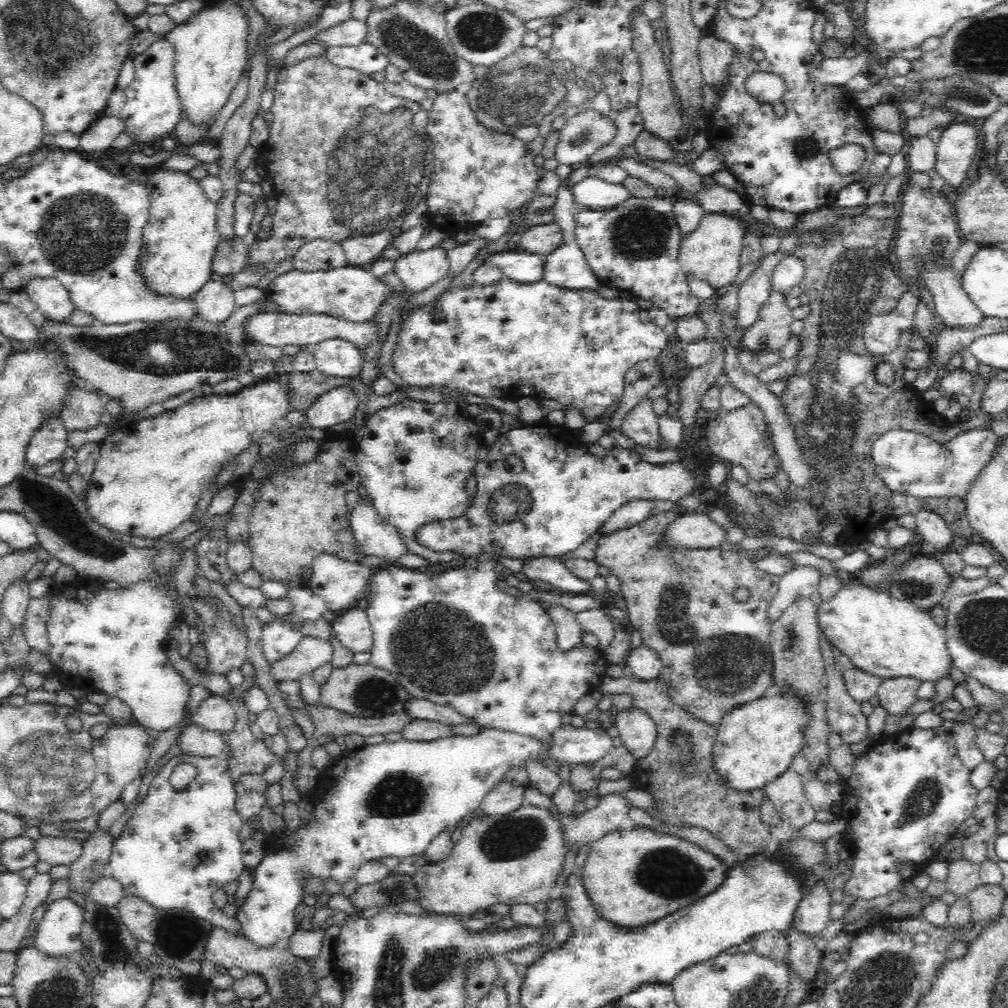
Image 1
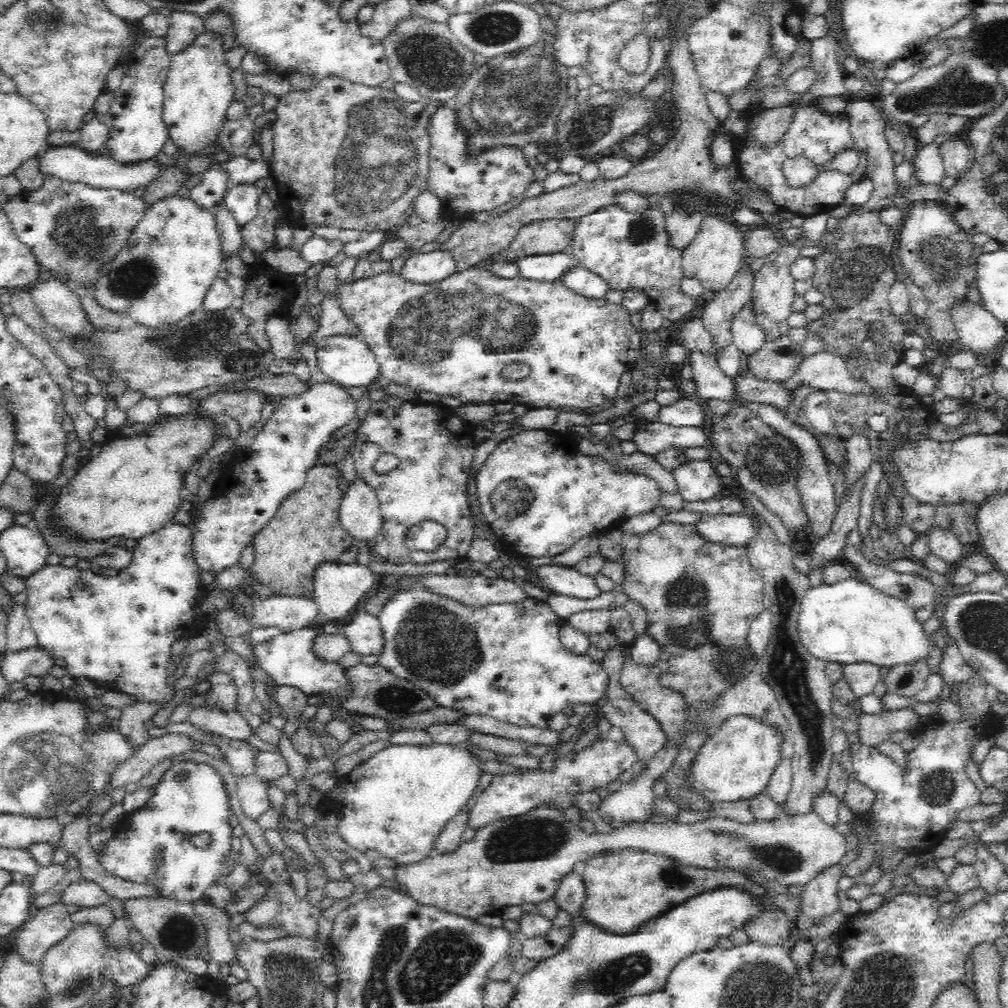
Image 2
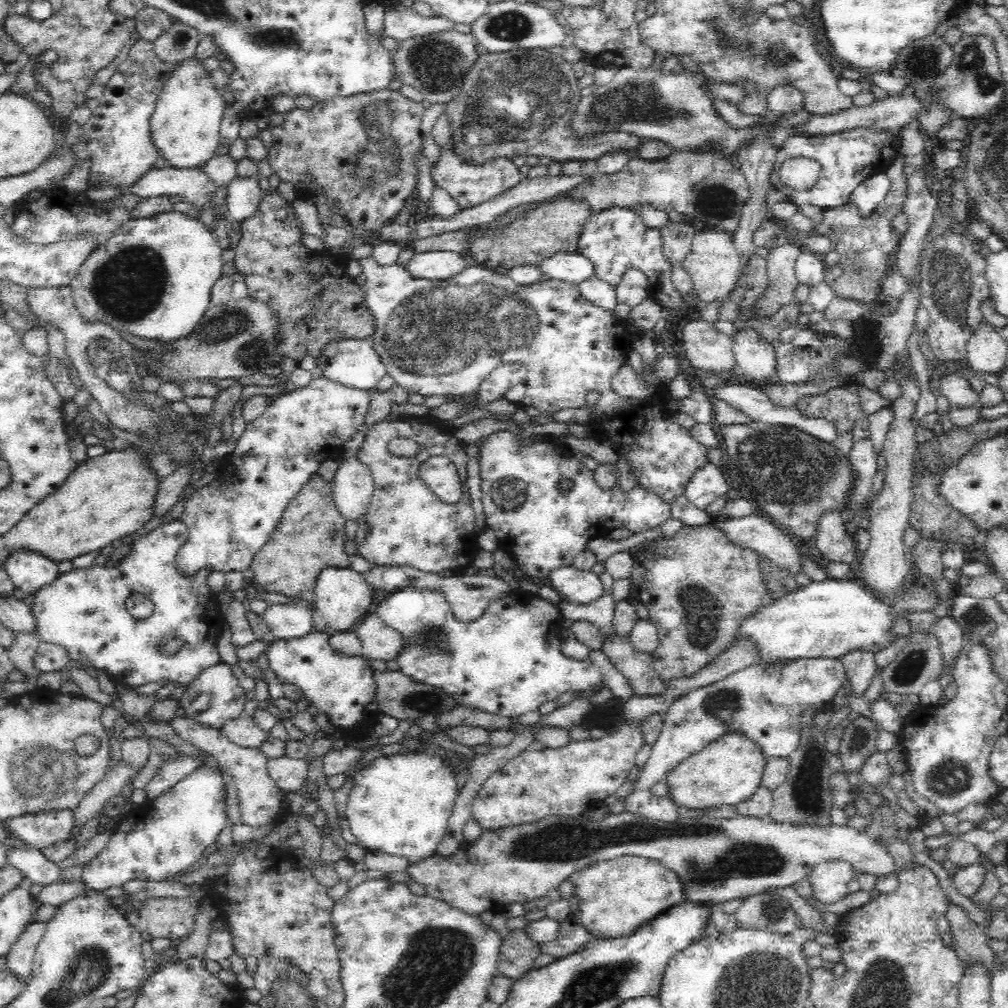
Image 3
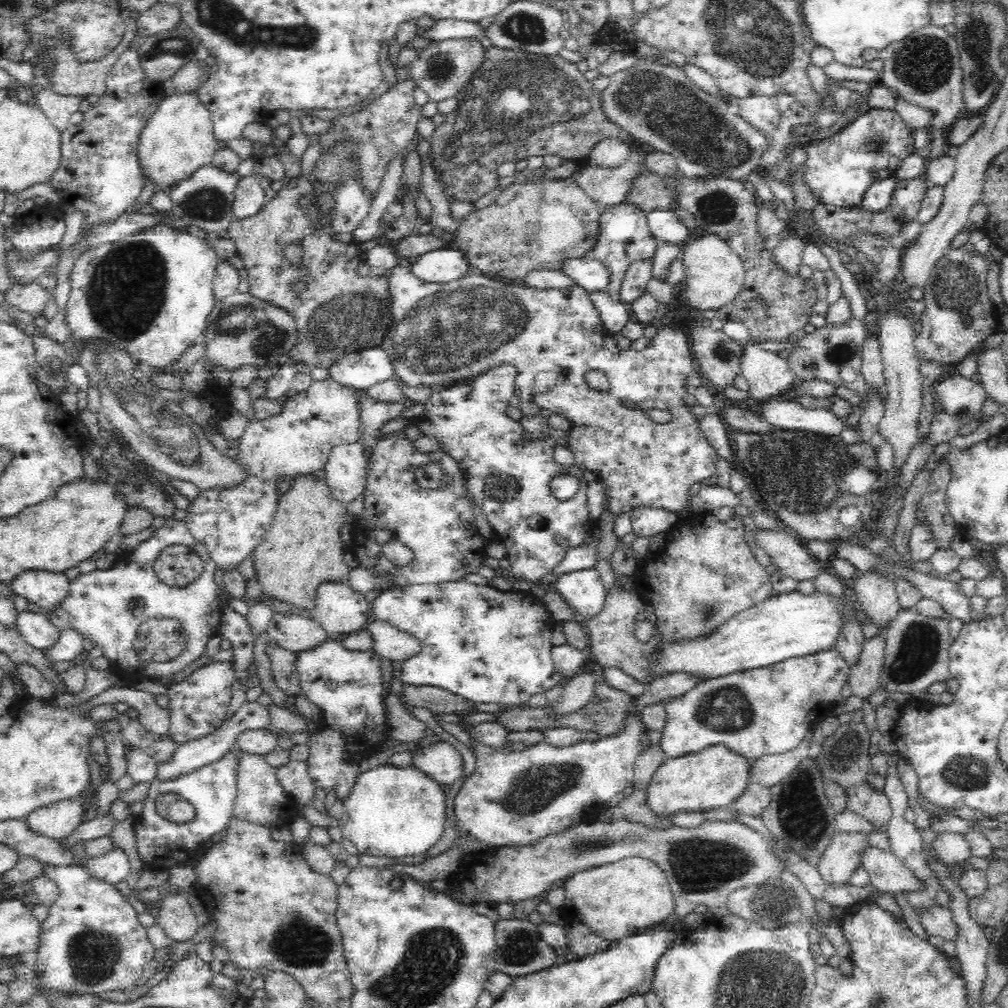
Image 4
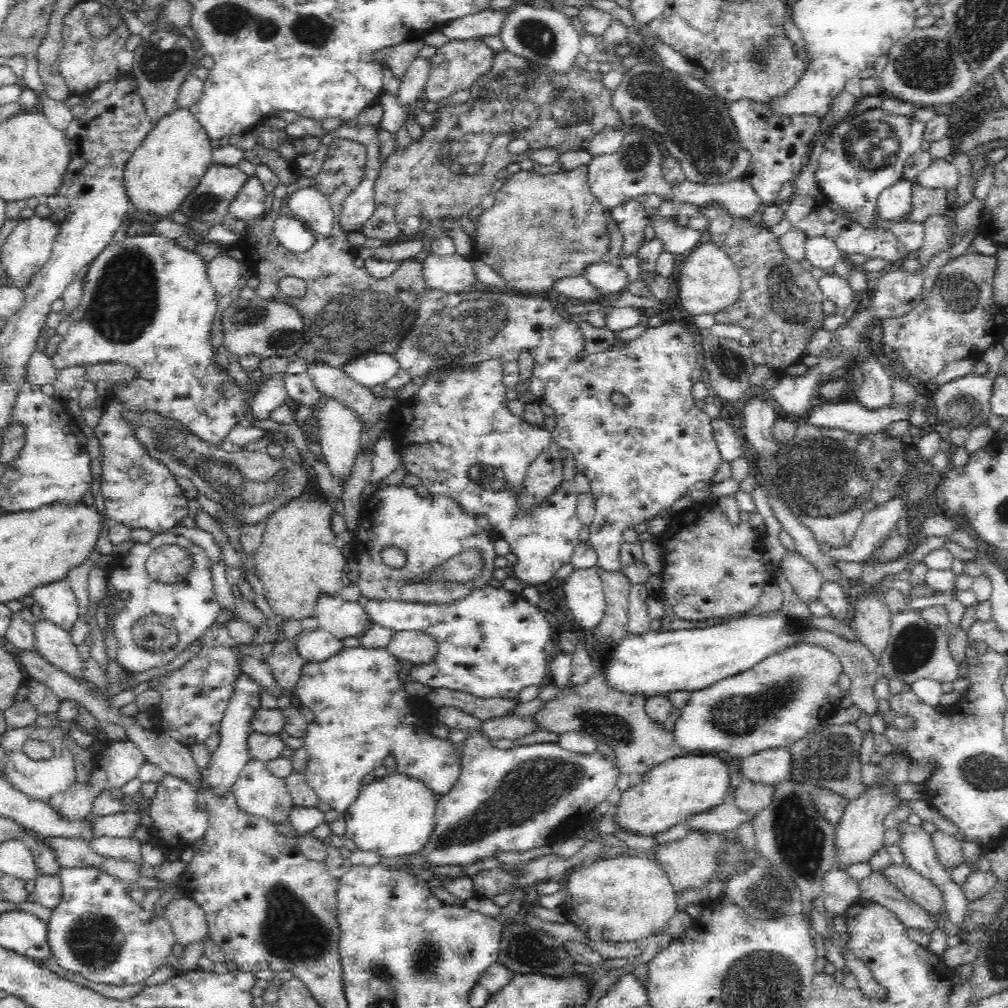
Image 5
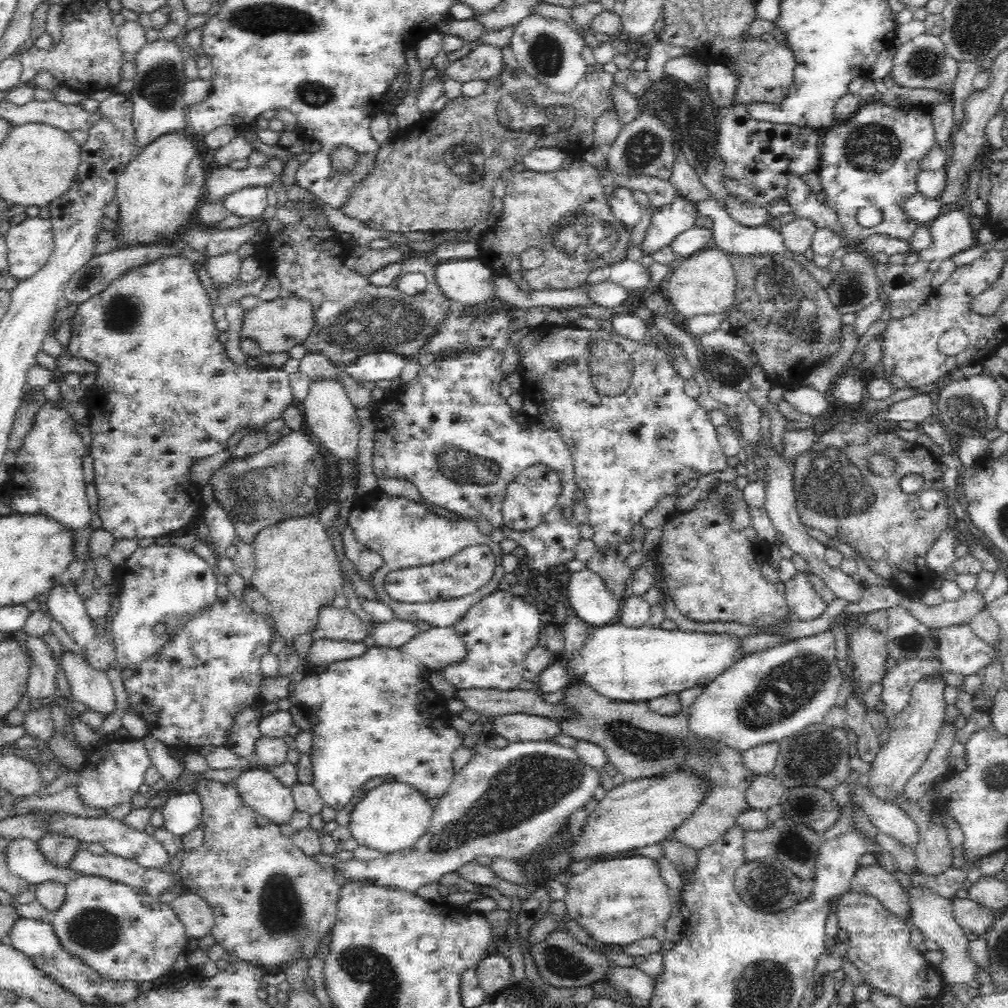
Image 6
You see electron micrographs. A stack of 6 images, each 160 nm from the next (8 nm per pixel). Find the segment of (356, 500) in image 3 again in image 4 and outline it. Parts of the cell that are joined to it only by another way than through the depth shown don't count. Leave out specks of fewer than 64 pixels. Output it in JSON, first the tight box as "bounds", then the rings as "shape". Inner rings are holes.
{"bounds":[323,443,367,504],"shape":[[[340,443],[332,447],[331,455],[323,464],[325,483],[333,498],[349,504],[363,495],[367,483],[365,458],[361,444]]]}

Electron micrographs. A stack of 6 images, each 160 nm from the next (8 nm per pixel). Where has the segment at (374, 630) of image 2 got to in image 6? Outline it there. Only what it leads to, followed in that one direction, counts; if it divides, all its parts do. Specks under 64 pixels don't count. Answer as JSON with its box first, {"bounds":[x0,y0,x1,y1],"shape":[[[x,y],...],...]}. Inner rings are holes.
{"bounds":[400,627,468,671],"shape":[[[430,627],[416,634],[408,644],[400,646],[400,649],[414,655],[428,670],[436,671],[462,664],[468,656],[466,643],[452,627]]]}

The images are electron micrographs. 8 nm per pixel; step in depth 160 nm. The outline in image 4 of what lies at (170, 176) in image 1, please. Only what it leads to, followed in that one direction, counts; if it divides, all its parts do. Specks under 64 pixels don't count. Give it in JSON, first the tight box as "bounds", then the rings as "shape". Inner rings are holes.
{"bounds":[66,224,218,374],"shape":[[[168,224],[157,227],[154,231],[142,232],[134,234],[134,236],[120,238],[115,242],[104,242],[104,244],[100,244],[100,246],[96,246],[96,248],[92,248],[92,250],[81,254],[78,260],[76,260],[71,272],[70,293],[66,308],[67,323],[68,328],[70,328],[70,338],[72,338],[72,356],[69,358],[71,365],[79,364],[81,353],[88,342],[103,340],[110,347],[126,353],[135,364],[140,362],[141,365],[146,364],[146,366],[152,366],[152,368],[157,368],[158,371],[162,370],[162,372],[170,374],[174,362],[178,362],[186,350],[200,341],[201,335],[204,333],[206,322],[208,322],[212,308],[216,304],[213,294],[213,282],[218,261],[215,251],[207,244],[204,238],[198,238],[184,229],[180,230]]]}

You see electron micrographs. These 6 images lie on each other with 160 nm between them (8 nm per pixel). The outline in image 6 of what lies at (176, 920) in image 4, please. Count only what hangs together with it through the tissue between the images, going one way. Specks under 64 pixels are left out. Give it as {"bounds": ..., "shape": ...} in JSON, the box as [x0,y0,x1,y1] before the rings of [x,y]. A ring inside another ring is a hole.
{"bounds":[171,892,214,939],"shape":[[[186,892],[172,900],[171,906],[182,921],[188,938],[199,939],[212,932],[214,911],[202,897]]]}

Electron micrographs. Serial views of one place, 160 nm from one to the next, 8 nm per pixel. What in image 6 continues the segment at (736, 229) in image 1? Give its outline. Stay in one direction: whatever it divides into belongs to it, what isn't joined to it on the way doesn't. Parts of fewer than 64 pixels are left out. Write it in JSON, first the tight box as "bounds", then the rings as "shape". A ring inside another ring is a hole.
{"bounds":[663,250,736,321],"shape":[[[704,250],[683,260],[678,259],[672,273],[668,290],[663,294],[685,321],[700,314],[722,314],[735,302],[736,274],[731,258],[720,250]]]}

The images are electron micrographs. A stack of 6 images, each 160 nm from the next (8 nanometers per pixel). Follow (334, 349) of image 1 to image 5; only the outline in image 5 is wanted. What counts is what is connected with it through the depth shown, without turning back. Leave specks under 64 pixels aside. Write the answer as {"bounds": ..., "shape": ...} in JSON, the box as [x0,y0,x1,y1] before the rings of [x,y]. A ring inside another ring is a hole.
{"bounds":[343,353,401,390],"shape":[[[377,353],[351,359],[343,370],[356,382],[370,390],[384,385],[401,369],[395,354]]]}

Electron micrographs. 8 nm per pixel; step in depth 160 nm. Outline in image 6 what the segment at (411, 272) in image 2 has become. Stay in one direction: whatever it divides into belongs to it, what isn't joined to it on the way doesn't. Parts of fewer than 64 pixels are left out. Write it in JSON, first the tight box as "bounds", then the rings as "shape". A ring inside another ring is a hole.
{"bounds":[435,258,507,308],"shape":[[[478,258],[442,261],[435,271],[442,293],[452,304],[464,308],[507,306],[497,298],[492,271]]]}

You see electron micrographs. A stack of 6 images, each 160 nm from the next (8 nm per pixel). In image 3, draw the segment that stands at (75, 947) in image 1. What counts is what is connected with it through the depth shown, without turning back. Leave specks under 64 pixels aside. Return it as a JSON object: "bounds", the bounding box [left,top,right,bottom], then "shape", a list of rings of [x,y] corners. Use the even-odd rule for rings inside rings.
{"bounds":[5,920,47,985],"shape":[[[34,920],[33,924],[24,930],[24,934],[20,934],[20,938],[14,942],[12,950],[5,956],[7,969],[18,981],[26,983],[26,985],[33,976],[33,956],[47,922]]]}

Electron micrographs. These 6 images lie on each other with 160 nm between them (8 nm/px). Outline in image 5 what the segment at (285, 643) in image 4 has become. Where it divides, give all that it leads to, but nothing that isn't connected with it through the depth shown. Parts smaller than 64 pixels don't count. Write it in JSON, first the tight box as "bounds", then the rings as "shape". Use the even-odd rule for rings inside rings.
{"bounds":[294,628,346,662],"shape":[[[320,628],[302,631],[294,643],[305,662],[324,662],[346,648],[342,640]]]}

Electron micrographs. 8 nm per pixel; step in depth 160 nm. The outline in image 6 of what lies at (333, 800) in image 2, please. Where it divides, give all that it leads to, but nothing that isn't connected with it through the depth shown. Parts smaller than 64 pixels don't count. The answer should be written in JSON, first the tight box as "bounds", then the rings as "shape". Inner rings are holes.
{"bounds":[348,782,433,853],"shape":[[[401,782],[383,783],[370,789],[350,814],[348,828],[360,846],[385,853],[407,850],[430,829],[433,808],[427,798]]]}

